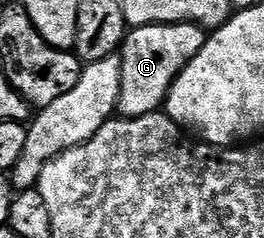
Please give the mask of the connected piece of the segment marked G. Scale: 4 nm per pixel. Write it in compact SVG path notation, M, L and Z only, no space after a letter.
M193 22L138 26L125 33L124 41L118 51L122 78L120 80L120 102L118 114L121 118L137 118L155 114L167 103L172 81L180 75L198 56L204 46L206 32Z

